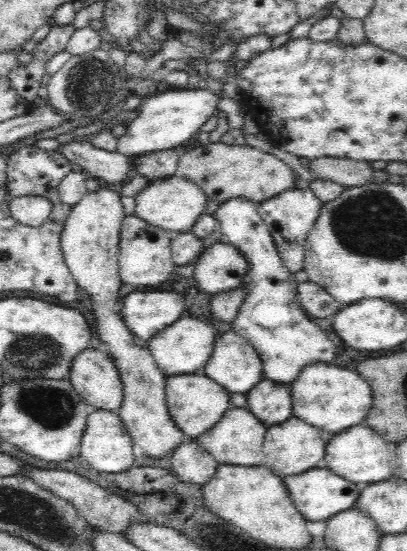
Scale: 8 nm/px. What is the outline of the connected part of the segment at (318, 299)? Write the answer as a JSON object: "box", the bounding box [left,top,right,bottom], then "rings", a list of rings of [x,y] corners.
{"box":[297,280,344,319],"rings":[[[310,280],[298,283],[297,299],[304,313],[314,315],[318,319],[334,315],[344,307],[342,303],[336,301],[323,287]]]}

